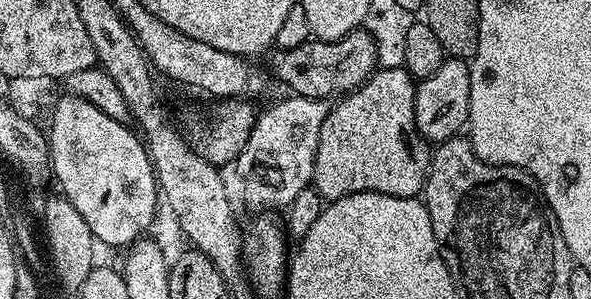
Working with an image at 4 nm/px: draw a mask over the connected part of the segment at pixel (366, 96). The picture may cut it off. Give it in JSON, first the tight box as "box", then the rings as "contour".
{"box":[311,66,431,200],"contour":[[[404,66],[382,67],[374,71],[363,86],[338,98],[330,106],[323,121],[323,129],[319,129],[319,145],[315,149],[311,184],[320,193],[322,200],[342,199],[351,193],[364,191],[411,199],[424,192],[425,179],[431,166],[431,147],[415,125],[416,92],[417,83]]]}

